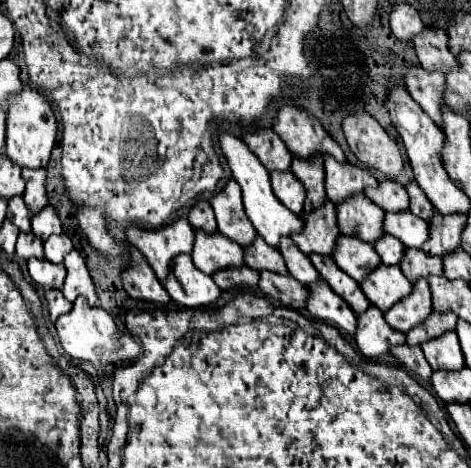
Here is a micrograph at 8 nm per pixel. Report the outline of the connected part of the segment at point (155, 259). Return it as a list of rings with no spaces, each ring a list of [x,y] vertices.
[[[179,217],[171,225],[157,229],[141,229],[137,225],[129,225],[125,235],[143,253],[159,281],[167,277],[173,257],[191,253],[193,249],[193,227],[189,225],[187,217]]]

